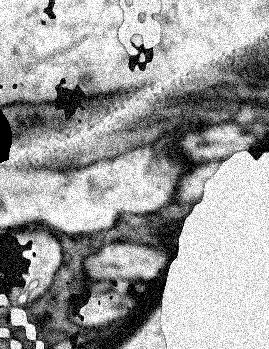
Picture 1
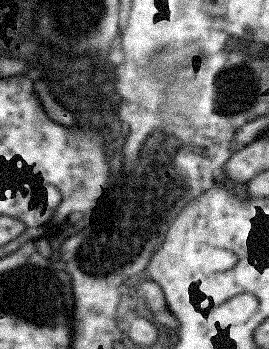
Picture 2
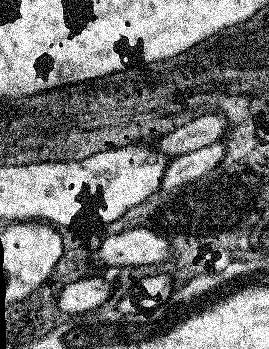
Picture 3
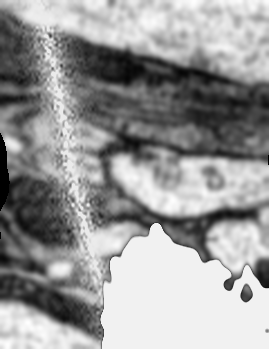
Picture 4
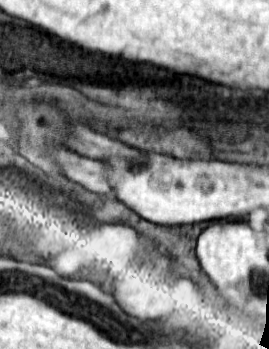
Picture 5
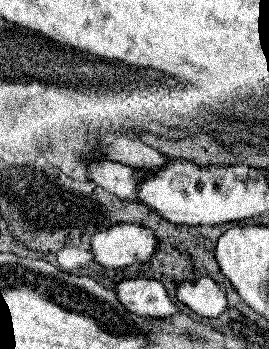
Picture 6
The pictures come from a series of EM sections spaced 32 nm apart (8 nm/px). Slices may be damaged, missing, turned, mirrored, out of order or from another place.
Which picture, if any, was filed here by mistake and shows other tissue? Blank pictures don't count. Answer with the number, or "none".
2

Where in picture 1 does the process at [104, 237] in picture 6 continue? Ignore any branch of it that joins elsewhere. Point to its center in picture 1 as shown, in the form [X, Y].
[148, 264]

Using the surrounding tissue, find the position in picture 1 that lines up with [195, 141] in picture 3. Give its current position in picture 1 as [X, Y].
[199, 153]

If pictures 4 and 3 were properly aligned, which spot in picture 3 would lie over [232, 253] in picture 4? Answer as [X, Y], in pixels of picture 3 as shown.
[33, 262]

